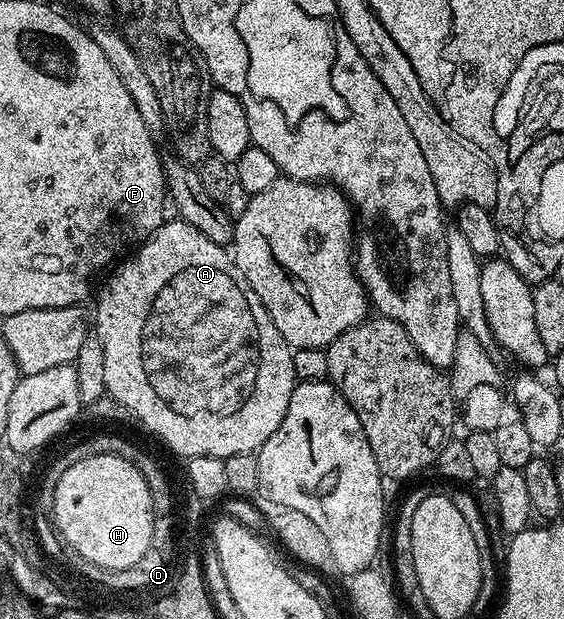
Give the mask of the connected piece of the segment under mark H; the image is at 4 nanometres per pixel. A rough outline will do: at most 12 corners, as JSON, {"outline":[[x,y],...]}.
{"outline":[[85,458],[51,497],[59,539],[98,567],[150,546],[148,492]]}

